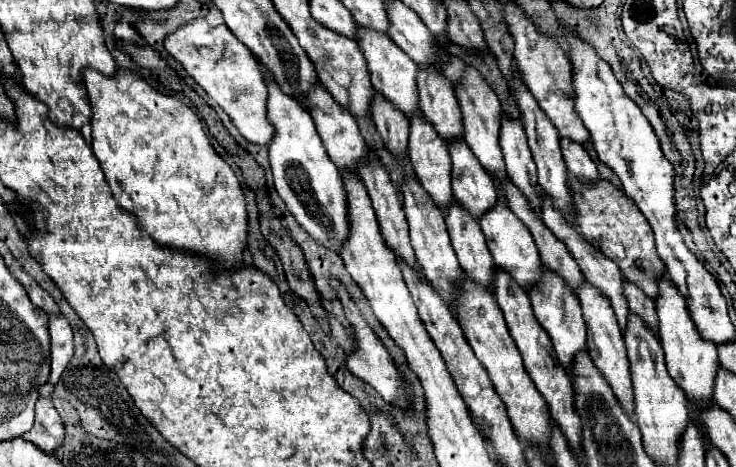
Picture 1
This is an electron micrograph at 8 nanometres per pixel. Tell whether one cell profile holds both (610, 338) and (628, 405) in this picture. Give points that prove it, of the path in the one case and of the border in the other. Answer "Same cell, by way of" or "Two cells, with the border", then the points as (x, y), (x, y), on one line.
Same cell, by way of (610, 372)

